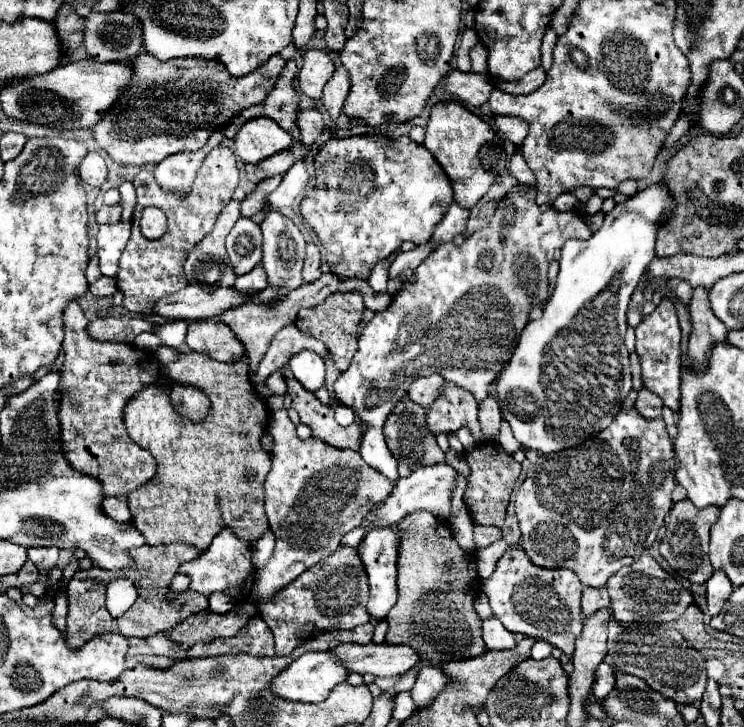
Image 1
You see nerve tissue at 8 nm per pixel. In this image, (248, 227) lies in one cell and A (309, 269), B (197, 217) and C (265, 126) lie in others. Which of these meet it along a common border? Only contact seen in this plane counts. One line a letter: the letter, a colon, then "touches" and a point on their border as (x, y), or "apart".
A: apart
B: apart
C: apart

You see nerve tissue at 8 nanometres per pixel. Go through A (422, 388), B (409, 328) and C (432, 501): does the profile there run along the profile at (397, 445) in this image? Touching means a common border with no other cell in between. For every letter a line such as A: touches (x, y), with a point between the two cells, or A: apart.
A: touches (415, 402)
B: touches (385, 439)
C: touches (419, 468)

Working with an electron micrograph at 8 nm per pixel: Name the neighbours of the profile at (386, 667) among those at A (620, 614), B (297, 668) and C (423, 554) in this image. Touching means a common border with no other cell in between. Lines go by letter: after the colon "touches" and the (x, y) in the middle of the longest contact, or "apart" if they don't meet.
A: apart
B: touches (340, 660)
C: touches (408, 645)

